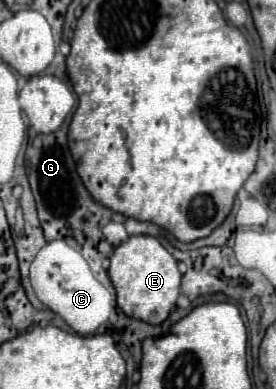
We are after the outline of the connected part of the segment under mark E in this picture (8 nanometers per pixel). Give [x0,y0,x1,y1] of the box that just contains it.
[108,236,182,324]

